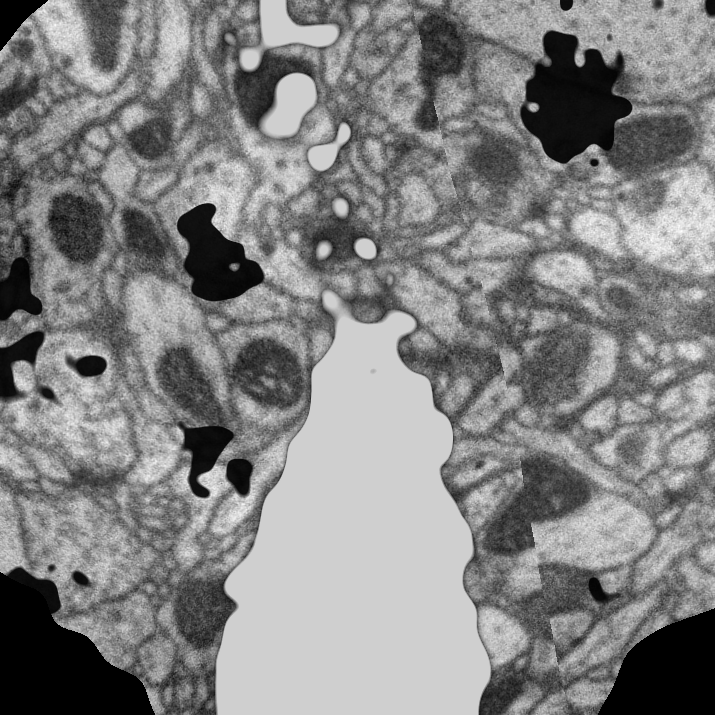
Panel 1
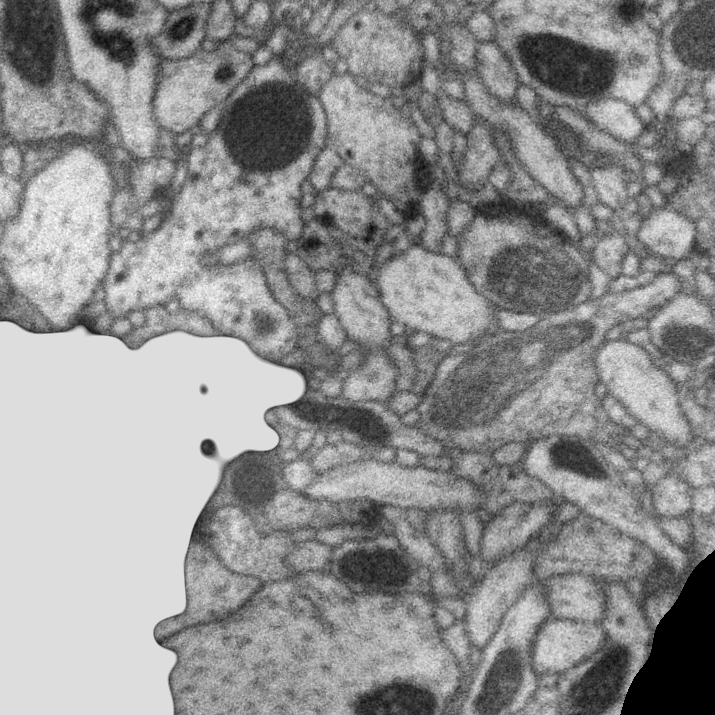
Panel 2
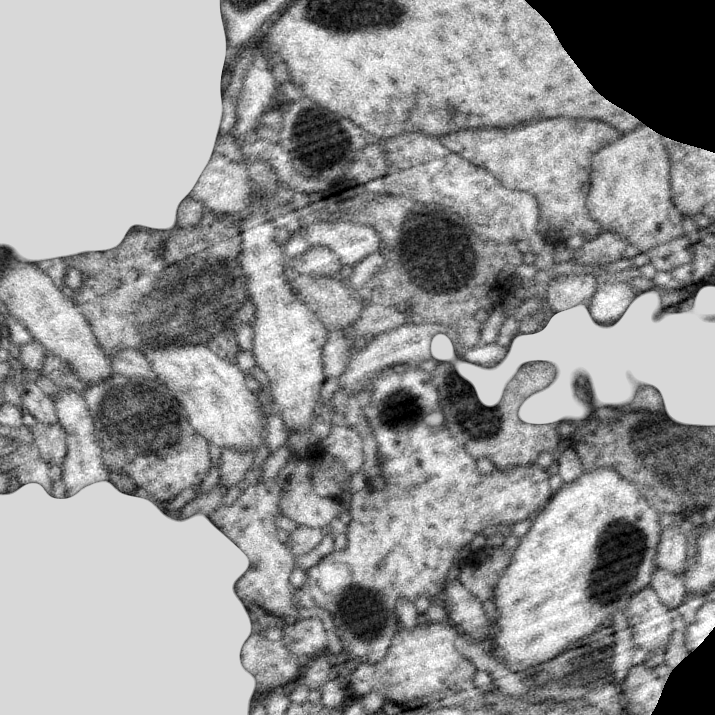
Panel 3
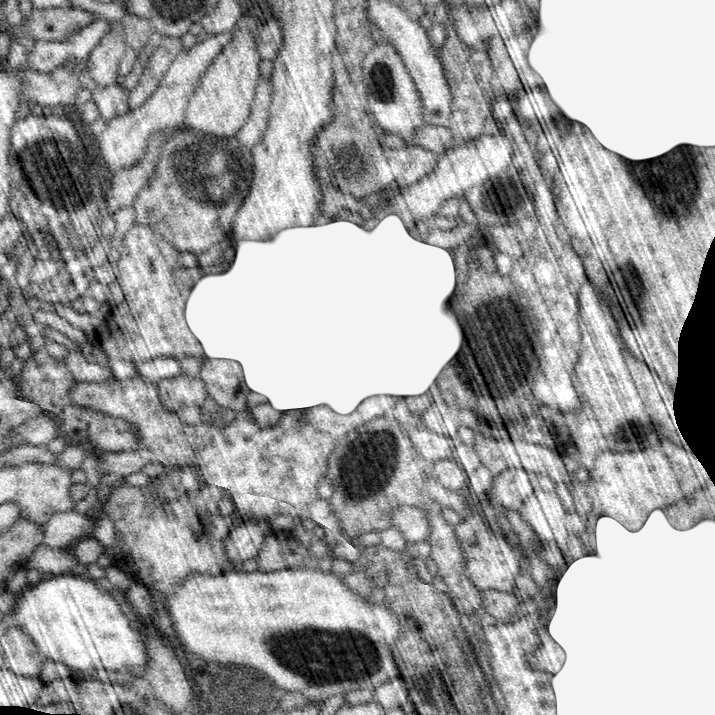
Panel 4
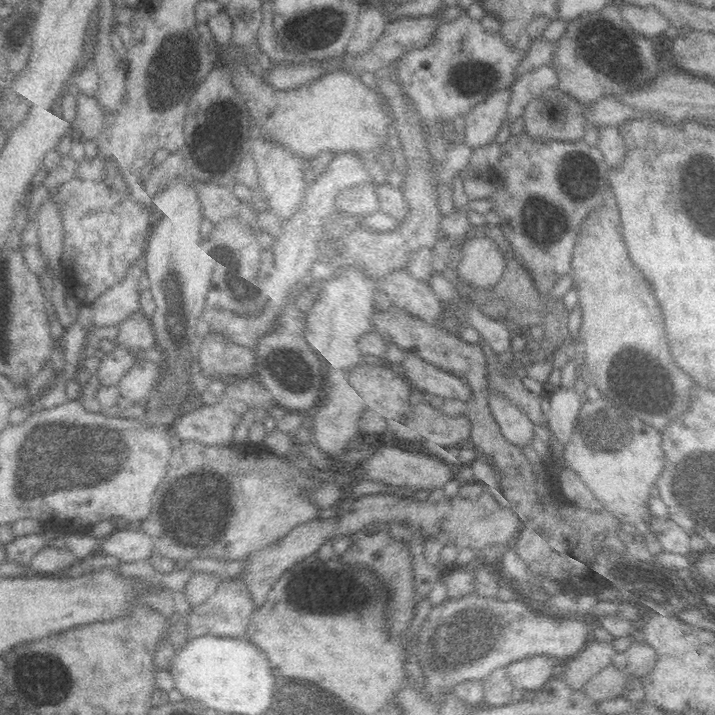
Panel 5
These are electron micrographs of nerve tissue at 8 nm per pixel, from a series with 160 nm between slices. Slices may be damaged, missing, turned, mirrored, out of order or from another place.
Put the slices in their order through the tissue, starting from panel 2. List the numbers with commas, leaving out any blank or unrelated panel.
2, 3, 4, 1, 5

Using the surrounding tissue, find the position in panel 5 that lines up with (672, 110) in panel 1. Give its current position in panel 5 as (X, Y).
(691, 385)

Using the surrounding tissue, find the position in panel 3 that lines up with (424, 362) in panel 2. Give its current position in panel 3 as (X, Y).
(249, 350)

